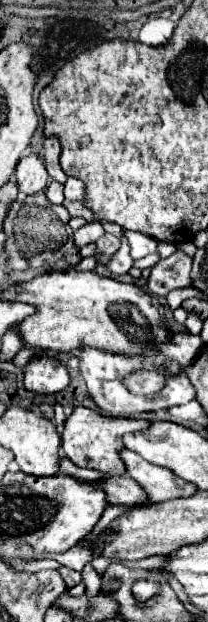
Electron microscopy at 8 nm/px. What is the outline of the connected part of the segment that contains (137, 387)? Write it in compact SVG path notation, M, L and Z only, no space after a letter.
M153 370L153 372L135 372L125 382L131 392L147 396L147 394L155 394L157 390L163 388L163 378L165 378L163 372Z

